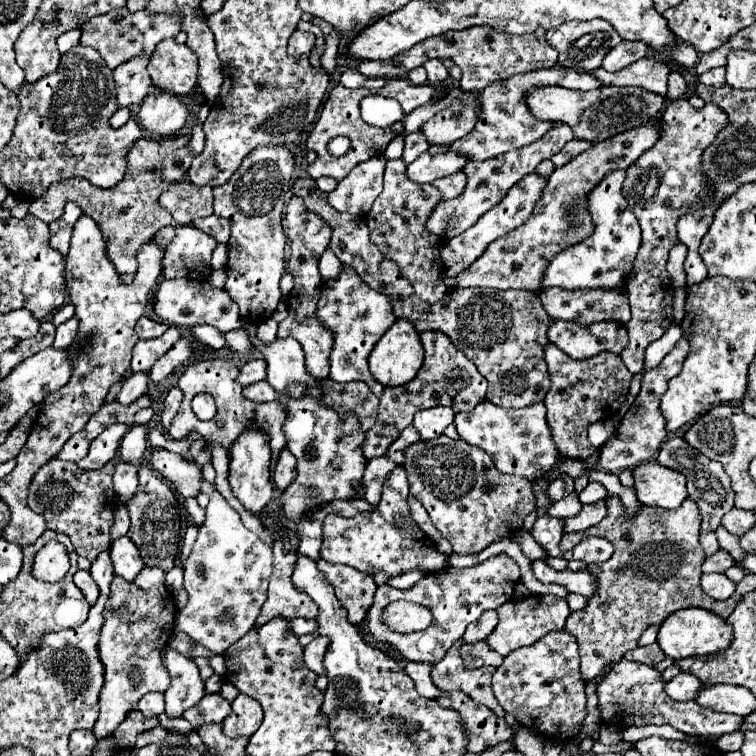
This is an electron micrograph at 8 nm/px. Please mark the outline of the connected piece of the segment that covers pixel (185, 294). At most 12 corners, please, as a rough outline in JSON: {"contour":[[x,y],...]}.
{"contour":[[159,282],[153,312],[175,326],[245,326],[225,290]]}

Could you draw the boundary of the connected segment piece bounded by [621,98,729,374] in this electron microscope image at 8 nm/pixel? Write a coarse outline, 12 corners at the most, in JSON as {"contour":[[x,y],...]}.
{"contour":[[673,100],[623,196],[643,242],[627,276],[621,358],[673,324],[665,270],[677,220],[713,200],[701,156],[727,126],[717,104]]}

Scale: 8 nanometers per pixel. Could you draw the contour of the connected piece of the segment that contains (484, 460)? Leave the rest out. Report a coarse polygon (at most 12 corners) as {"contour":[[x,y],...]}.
{"contour":[[439,436],[407,448],[409,492],[455,554],[511,538],[531,482]]}

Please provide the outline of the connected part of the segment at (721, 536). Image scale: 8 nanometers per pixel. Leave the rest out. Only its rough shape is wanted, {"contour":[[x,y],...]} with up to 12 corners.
{"contour":[[723,526],[717,530],[719,546],[741,562],[745,556],[739,538]]}

